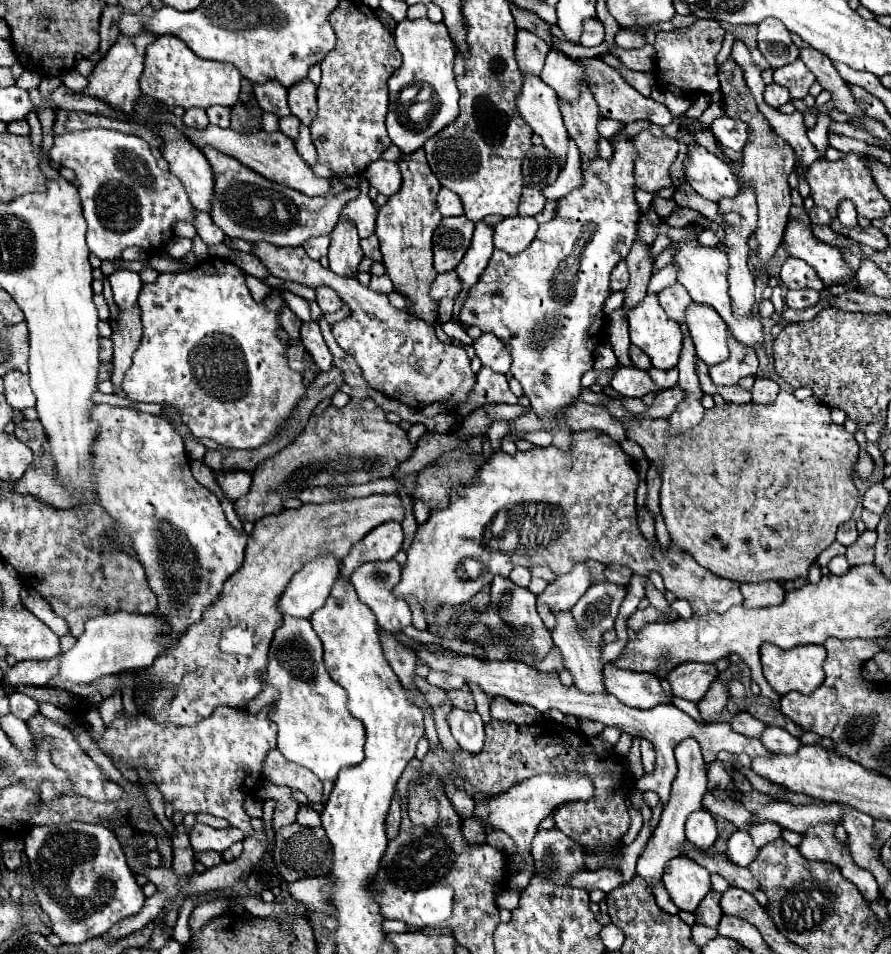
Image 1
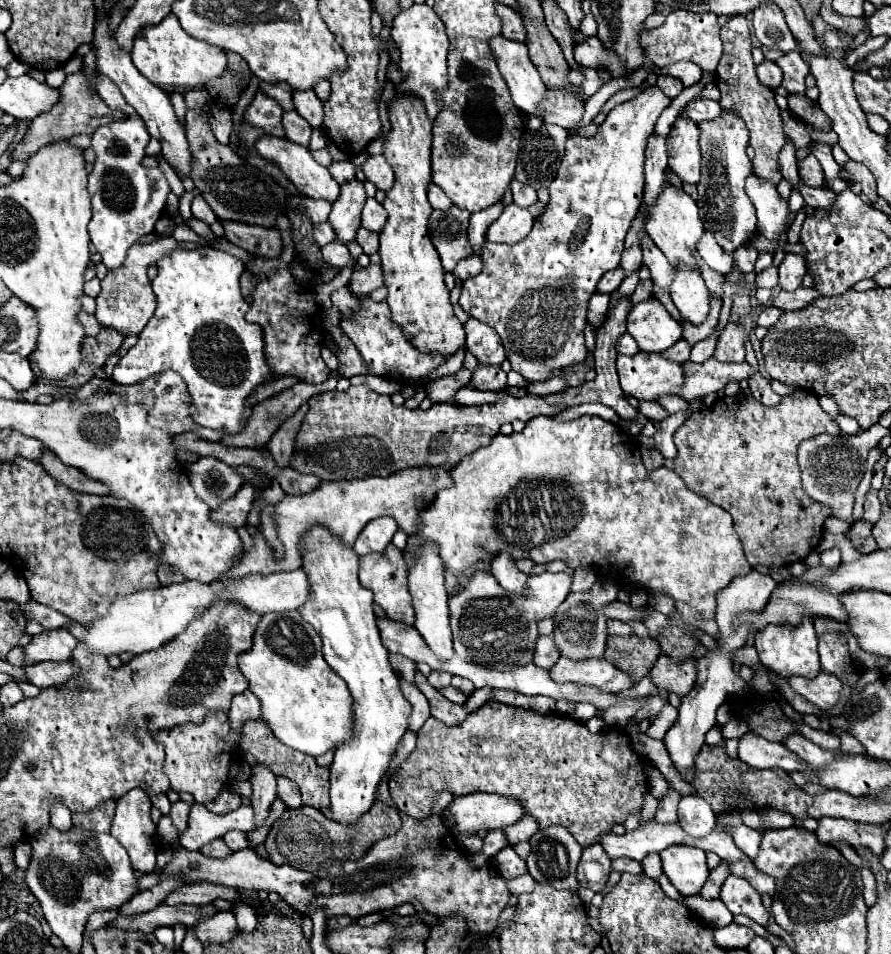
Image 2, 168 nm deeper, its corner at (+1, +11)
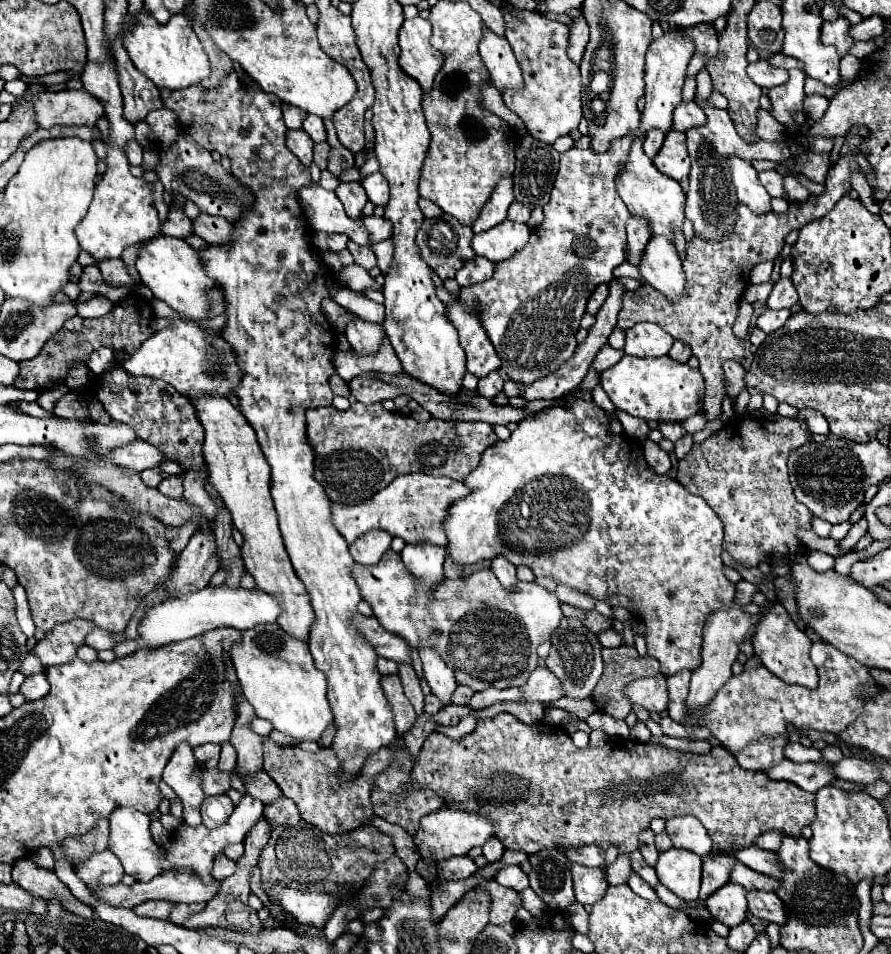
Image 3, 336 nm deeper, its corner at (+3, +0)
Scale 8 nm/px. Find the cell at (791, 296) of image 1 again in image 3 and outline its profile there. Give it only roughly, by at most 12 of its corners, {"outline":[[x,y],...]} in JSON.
{"outline":[[765,310],[757,318],[757,328],[775,332],[791,316],[789,310]]}

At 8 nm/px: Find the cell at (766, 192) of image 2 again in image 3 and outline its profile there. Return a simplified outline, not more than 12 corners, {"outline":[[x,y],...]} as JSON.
{"outline":[[733,156],[731,180],[739,202],[757,214],[769,212],[771,196],[751,162]]}

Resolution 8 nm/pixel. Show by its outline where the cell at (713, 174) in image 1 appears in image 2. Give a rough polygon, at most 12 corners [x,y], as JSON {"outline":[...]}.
{"outline":[[677,119],[667,137],[669,167],[683,183],[701,173],[699,129]]}

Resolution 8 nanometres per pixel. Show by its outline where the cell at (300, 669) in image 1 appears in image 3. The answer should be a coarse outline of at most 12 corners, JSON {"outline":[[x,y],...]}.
{"outline":[[275,622],[229,656],[255,714],[299,742],[333,722],[307,642]]}

